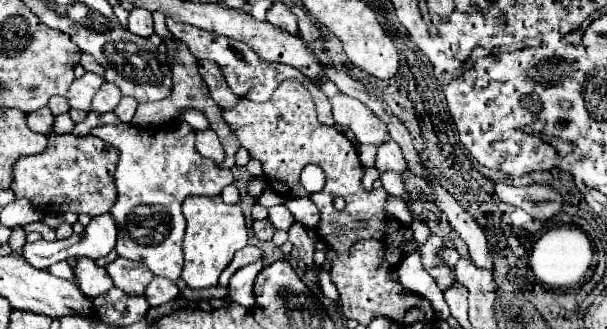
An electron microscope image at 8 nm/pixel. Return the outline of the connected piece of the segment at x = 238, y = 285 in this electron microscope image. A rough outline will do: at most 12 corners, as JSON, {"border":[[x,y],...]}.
{"border":[[264,260],[240,268],[230,280],[228,300],[254,306],[254,280]]}

